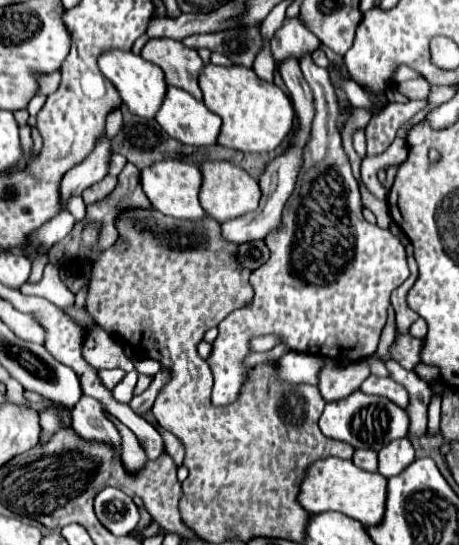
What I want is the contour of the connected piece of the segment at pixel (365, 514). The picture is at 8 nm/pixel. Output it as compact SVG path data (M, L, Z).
M326 457L322 461L318 459L306 467L306 475L300 483L298 503L310 515L322 511L338 511L350 519L360 521L362 525L376 525L378 521L382 521L382 509L386 503L386 477L382 477L380 473L362 471L352 461L336 457Z

